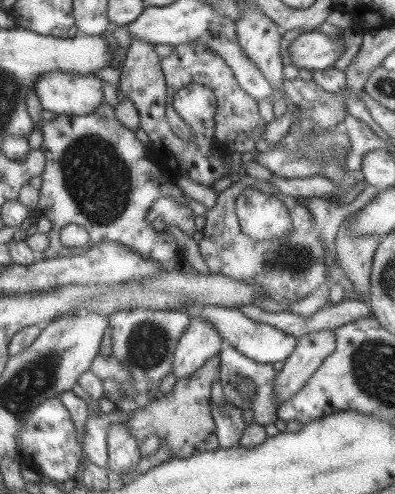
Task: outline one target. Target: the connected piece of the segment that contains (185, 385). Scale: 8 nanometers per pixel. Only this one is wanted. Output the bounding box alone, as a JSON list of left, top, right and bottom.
[126,355,219,458]

